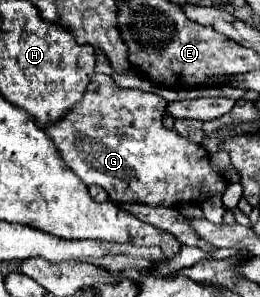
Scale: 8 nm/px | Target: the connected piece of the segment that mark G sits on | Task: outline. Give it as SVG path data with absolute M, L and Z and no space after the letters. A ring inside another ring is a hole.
M94 74L82 100L76 102L74 108L56 124L44 126L42 130L54 142L58 154L64 158L68 168L82 182L86 182L88 186L102 186L108 196L116 202L140 202L150 206L174 206L178 202L202 204L212 194L224 192L226 180L212 170L208 152L200 144L190 142L188 138L180 136L174 128L166 128L162 124L162 110L166 108L166 104L168 102L156 94L142 90L126 90L116 86L110 76Z

